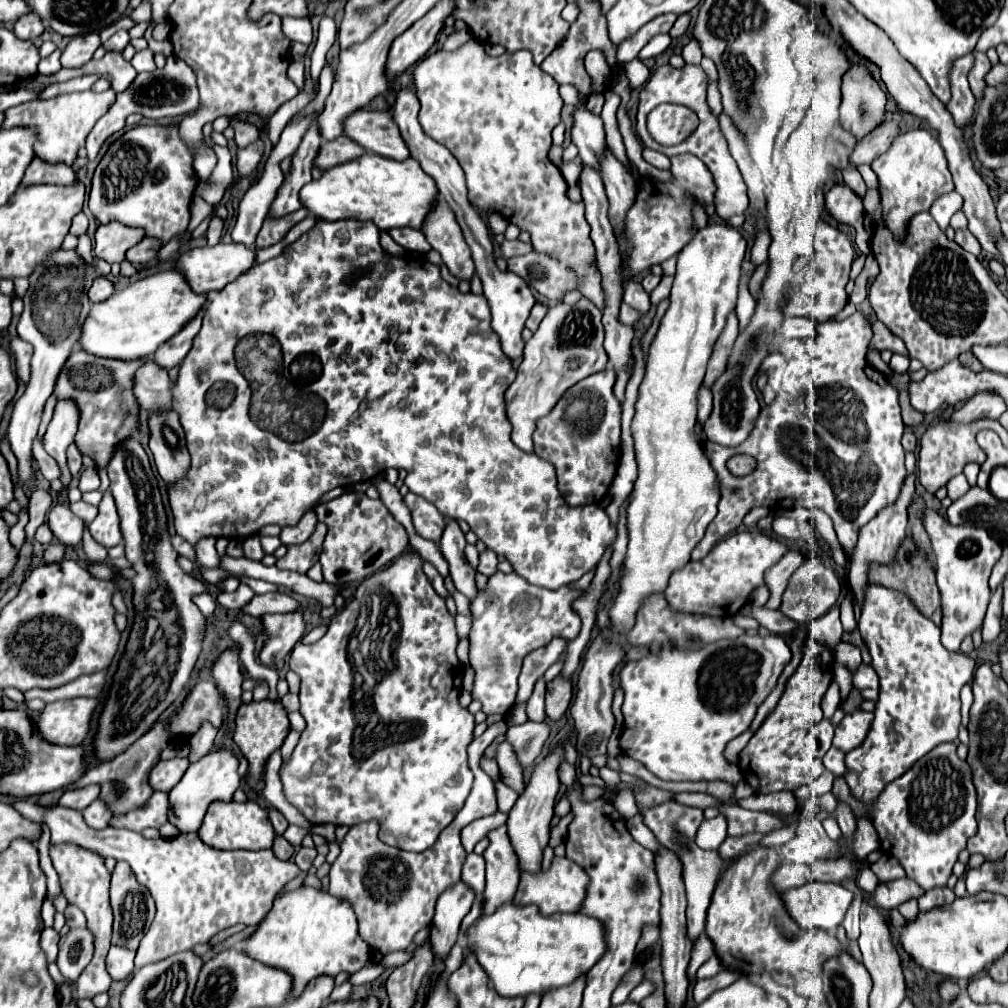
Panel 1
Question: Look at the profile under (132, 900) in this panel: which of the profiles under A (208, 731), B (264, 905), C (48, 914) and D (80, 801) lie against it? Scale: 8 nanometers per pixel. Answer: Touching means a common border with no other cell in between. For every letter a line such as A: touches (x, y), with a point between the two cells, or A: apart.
A: apart
B: touches (148, 891)
C: apart
D: apart

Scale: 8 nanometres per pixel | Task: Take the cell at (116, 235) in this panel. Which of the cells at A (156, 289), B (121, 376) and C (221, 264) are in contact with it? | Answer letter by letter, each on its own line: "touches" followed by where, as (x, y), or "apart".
A: apart
B: apart
C: apart

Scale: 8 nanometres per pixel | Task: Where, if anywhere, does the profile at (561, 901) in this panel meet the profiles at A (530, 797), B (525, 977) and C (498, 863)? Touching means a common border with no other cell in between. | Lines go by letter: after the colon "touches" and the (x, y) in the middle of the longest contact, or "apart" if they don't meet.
A: touches (530, 871)
B: touches (541, 911)
C: touches (516, 886)

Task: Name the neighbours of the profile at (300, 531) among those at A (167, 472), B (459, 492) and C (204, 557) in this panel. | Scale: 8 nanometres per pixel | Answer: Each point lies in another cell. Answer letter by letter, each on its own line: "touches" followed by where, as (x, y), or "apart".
A: apart
B: touches (298, 520)
C: apart

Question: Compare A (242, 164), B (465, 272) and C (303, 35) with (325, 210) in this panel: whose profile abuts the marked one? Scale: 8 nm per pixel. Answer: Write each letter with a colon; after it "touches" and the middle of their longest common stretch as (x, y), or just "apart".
A: apart
B: touches (429, 211)
C: apart

